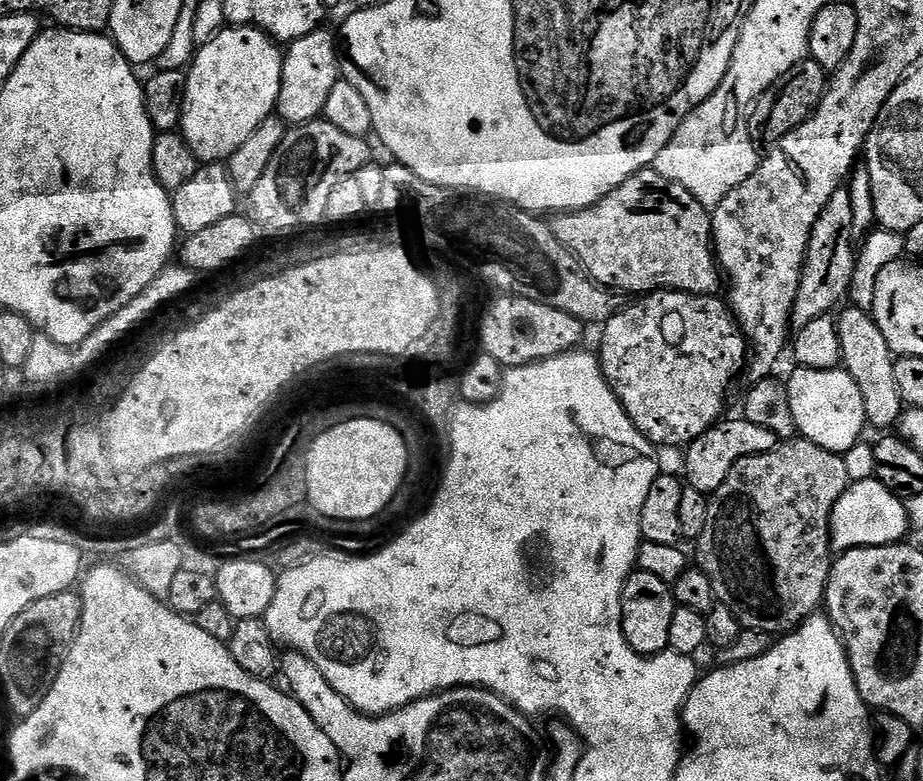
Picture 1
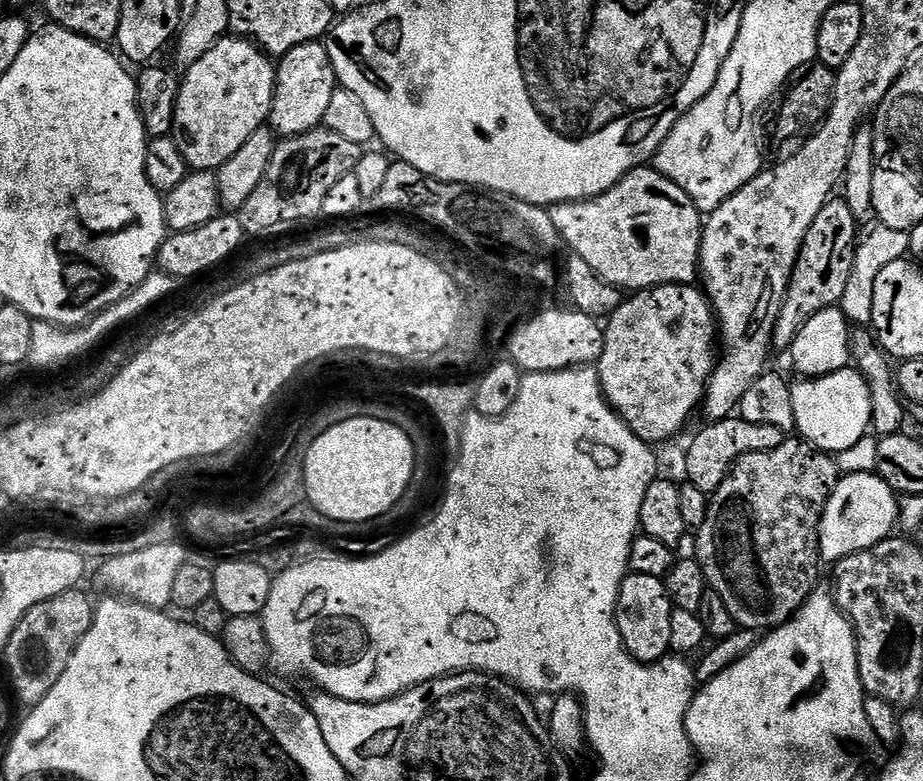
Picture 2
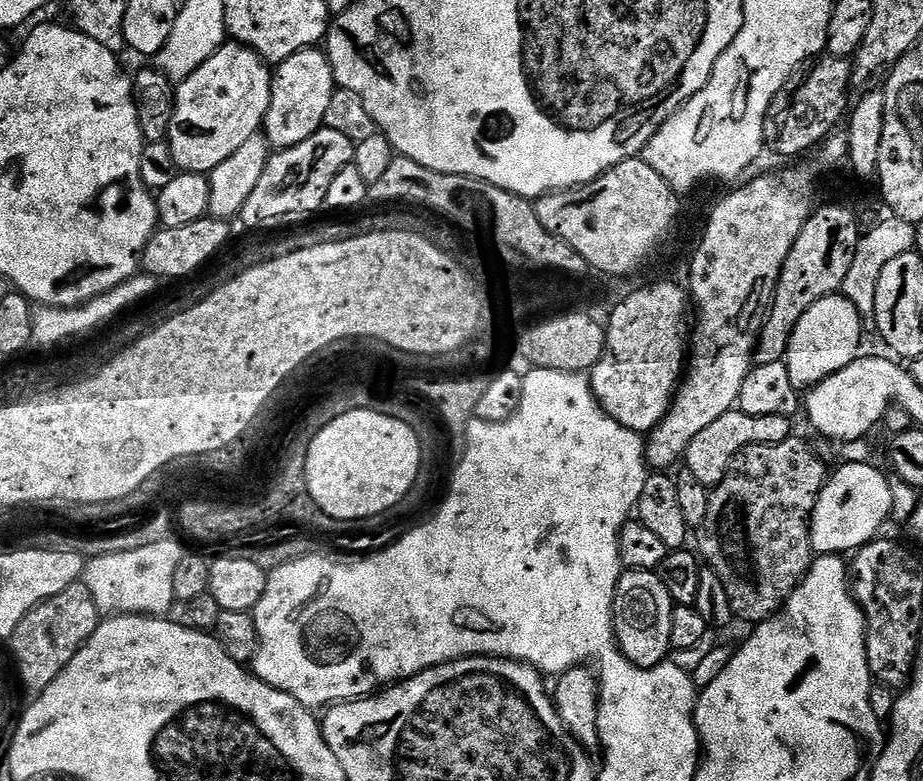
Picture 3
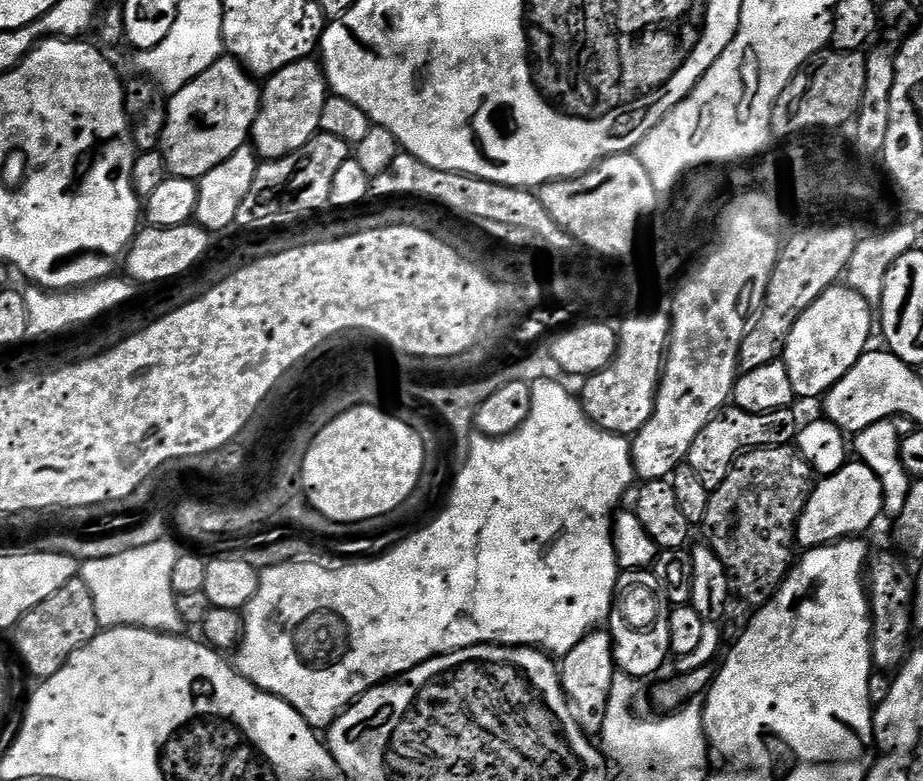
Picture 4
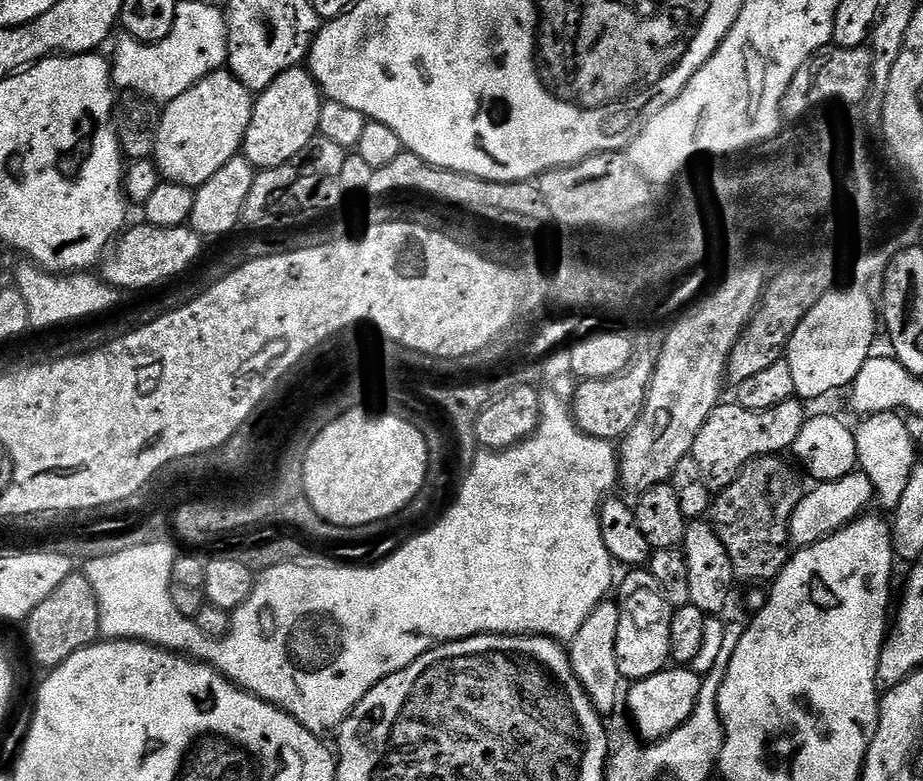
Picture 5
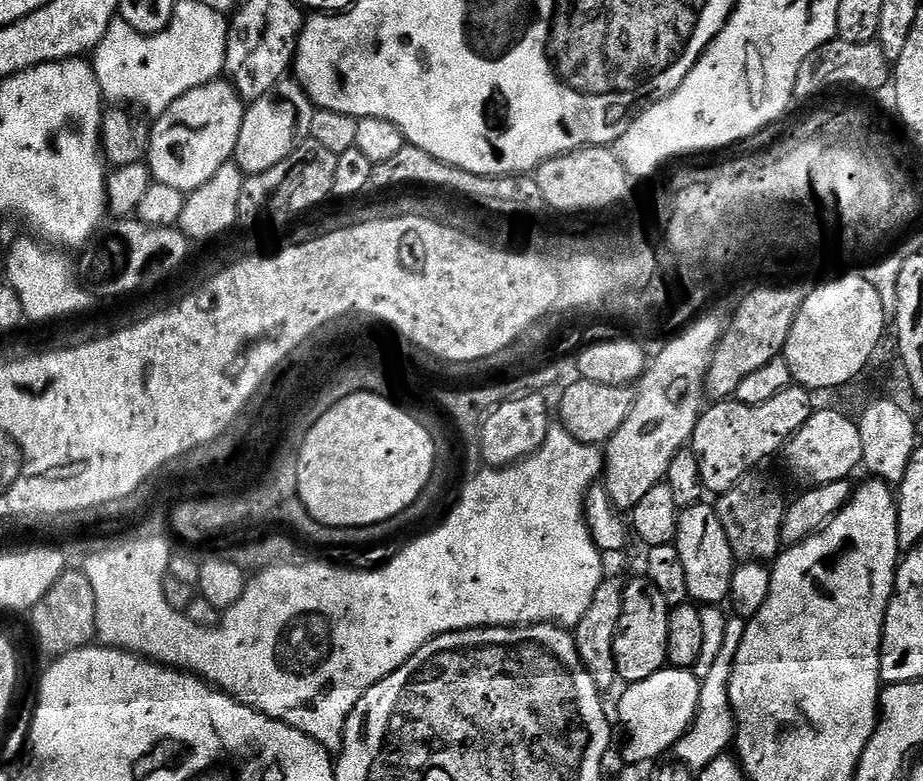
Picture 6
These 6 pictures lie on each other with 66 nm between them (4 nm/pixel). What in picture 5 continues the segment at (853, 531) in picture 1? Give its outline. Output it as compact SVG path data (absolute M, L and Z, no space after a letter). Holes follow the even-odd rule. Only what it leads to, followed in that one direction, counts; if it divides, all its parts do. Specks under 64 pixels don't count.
M861 470L846 474L837 480L825 480L812 487L816 488L809 487L805 491L790 522L788 539L797 549L808 548L814 542L824 540L852 521L860 519L865 515L867 508L864 507L870 502L872 504L874 500L872 482Z

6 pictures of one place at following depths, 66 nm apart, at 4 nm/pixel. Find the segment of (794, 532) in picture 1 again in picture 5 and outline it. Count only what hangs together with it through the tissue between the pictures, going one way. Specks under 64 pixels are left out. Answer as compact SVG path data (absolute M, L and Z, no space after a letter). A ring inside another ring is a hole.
M779 455L754 458L730 486L715 493L710 509L712 528L730 554L732 575L737 581L753 580L753 585L775 580L790 555L788 531L794 510L804 497L796 472Z

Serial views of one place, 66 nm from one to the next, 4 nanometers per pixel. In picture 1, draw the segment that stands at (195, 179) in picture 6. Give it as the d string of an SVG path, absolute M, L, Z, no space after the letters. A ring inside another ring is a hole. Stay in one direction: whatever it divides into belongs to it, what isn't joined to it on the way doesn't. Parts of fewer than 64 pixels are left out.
M225 26L212 40L197 47L187 69L186 98L180 119L179 131L186 138L197 161L224 162L262 126L266 117L276 112L278 94L282 86L284 52L281 45L260 28Z

